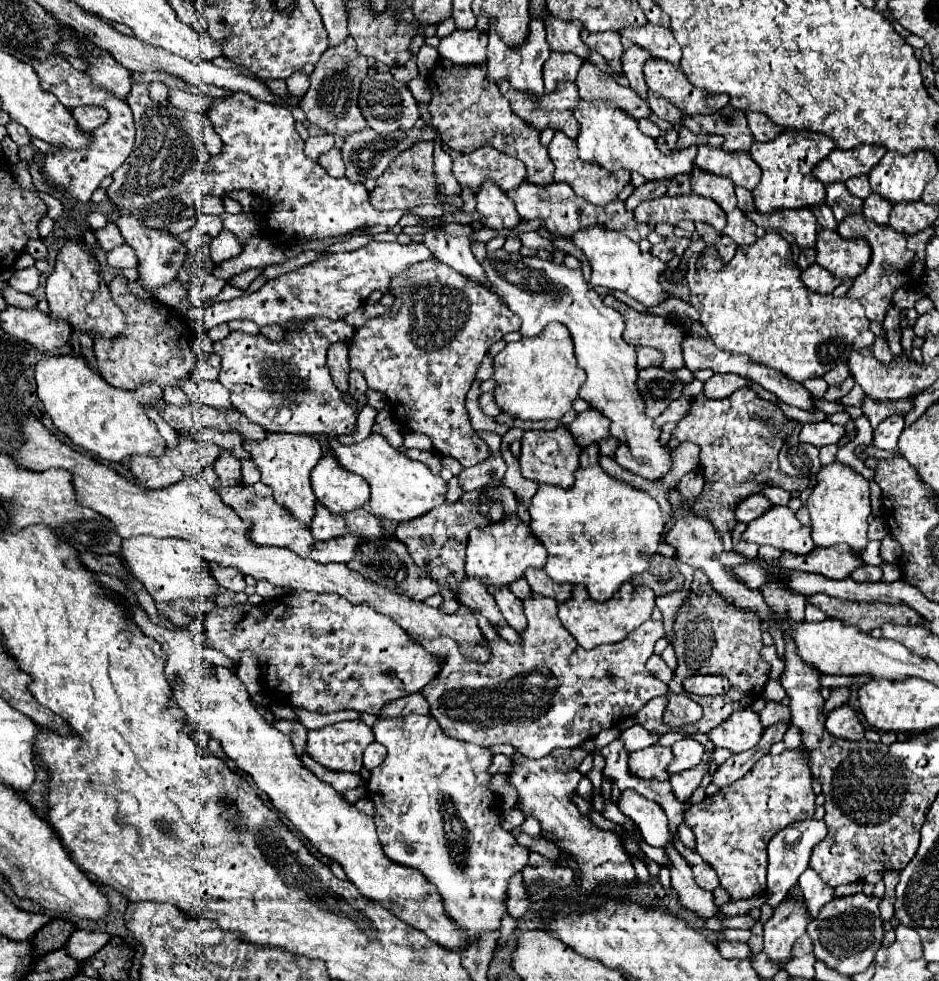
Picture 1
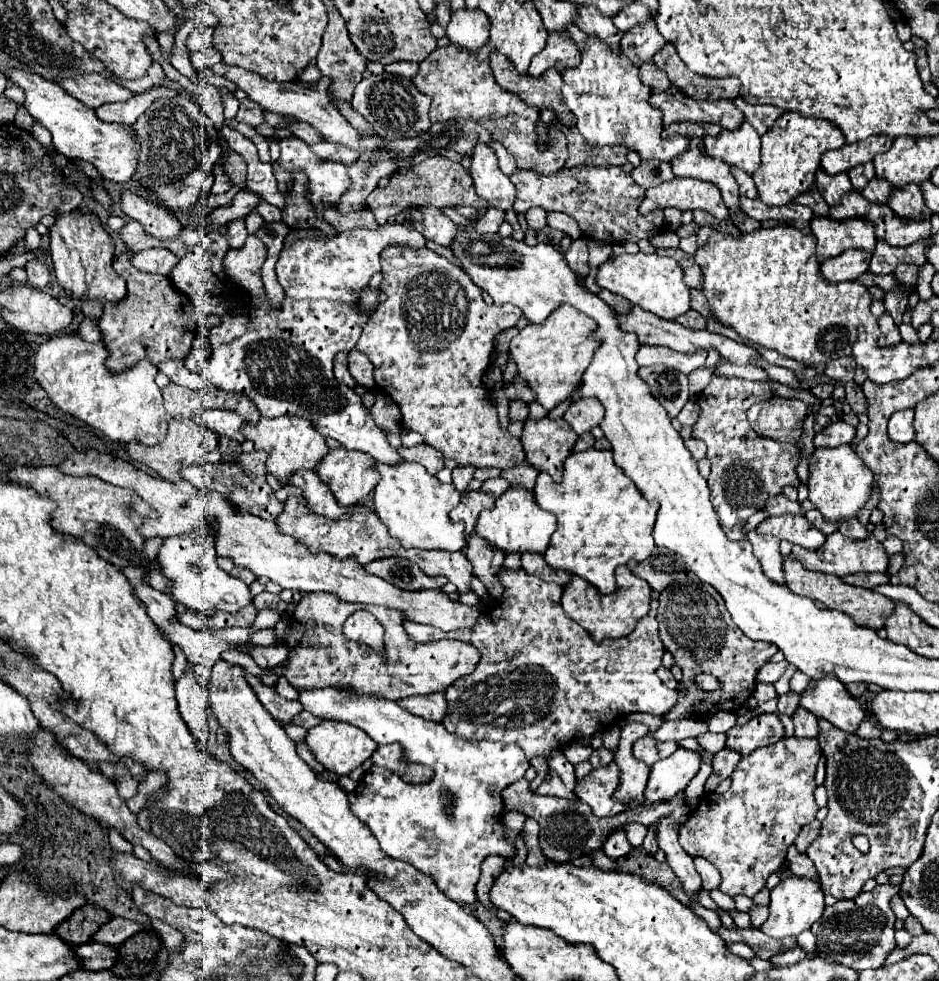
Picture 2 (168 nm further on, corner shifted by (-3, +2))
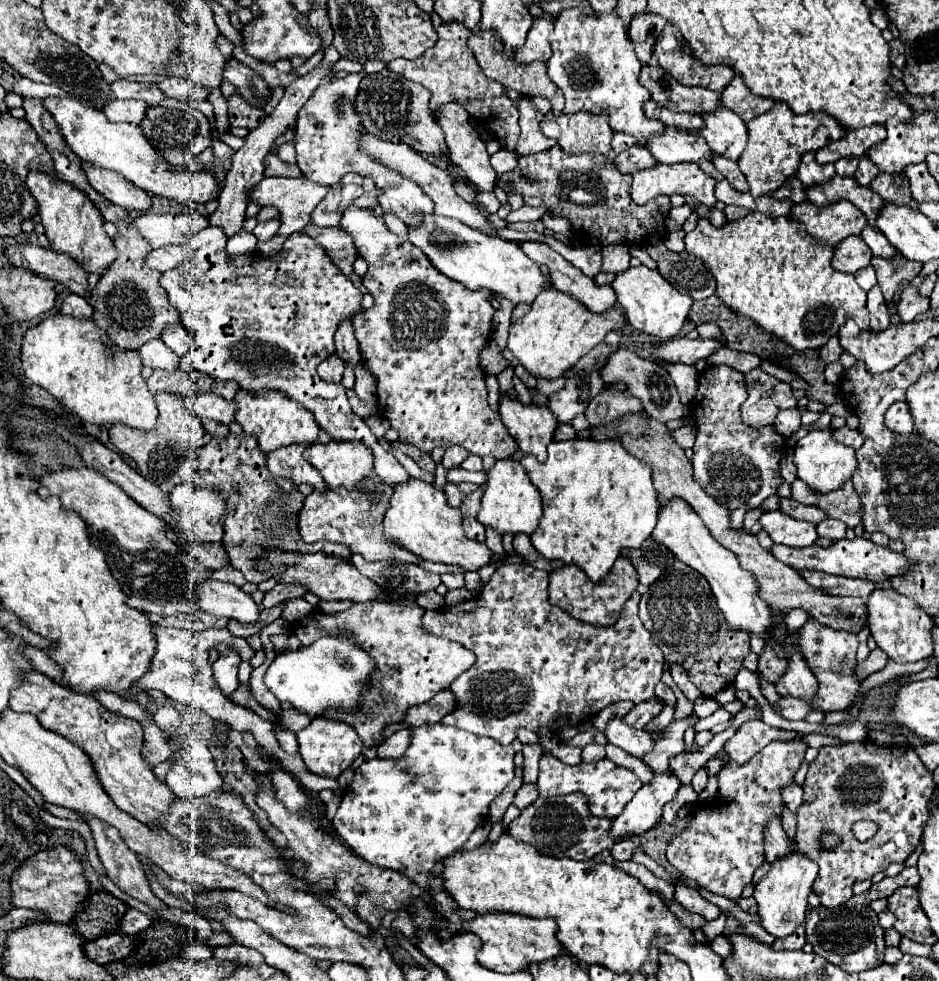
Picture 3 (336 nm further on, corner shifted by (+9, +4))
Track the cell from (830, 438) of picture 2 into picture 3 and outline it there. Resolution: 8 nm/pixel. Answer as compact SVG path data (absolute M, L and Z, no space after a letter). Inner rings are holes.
M848 427L836 429L834 437L836 437L840 443L844 443L844 445L848 445L848 447L854 447L854 449L862 447L862 443L864 443L862 433L860 433L860 431L856 431L856 429L848 429Z

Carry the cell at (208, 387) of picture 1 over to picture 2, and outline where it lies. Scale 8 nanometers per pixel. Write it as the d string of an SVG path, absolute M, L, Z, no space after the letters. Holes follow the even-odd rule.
M174 359L174 361L166 361L158 367L164 375L170 377L172 383L176 385L182 385L182 387L188 387L188 389L200 389L202 387L202 375L198 373L192 373L184 367L182 361Z

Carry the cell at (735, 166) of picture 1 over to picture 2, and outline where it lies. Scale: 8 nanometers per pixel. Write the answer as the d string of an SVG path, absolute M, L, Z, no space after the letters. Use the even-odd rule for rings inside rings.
M746 121L736 131L724 129L718 137L706 135L702 141L710 157L718 157L730 167L738 167L750 175L760 167L760 135Z

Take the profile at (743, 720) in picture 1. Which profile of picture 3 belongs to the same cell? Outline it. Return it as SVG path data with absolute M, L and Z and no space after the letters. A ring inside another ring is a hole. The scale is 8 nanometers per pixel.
M760 719L746 721L736 731L736 735L730 741L726 741L724 753L728 755L728 759L742 765L750 761L750 757L754 757L758 751L762 751L770 741L794 741L794 737L796 737L794 731L770 727Z

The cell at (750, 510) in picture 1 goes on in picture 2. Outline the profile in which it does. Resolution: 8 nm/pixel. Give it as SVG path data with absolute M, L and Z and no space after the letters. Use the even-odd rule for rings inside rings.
M774 495L766 501L764 511L774 517L774 515L782 515L782 513L802 513L800 511L800 503L798 501L788 501L784 495Z

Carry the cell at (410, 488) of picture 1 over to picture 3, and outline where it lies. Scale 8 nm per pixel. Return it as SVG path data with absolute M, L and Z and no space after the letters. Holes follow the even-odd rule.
M410 479L406 485L396 485L394 495L390 499L390 509L384 517L384 533L392 541L400 543L414 555L434 561L434 563L446 563L446 565L458 565L464 573L468 571L480 571L484 565L498 563L504 557L494 555L486 543L468 539L462 529L462 513L460 509L454 509L446 503L446 495L442 489L436 489L434 485Z

